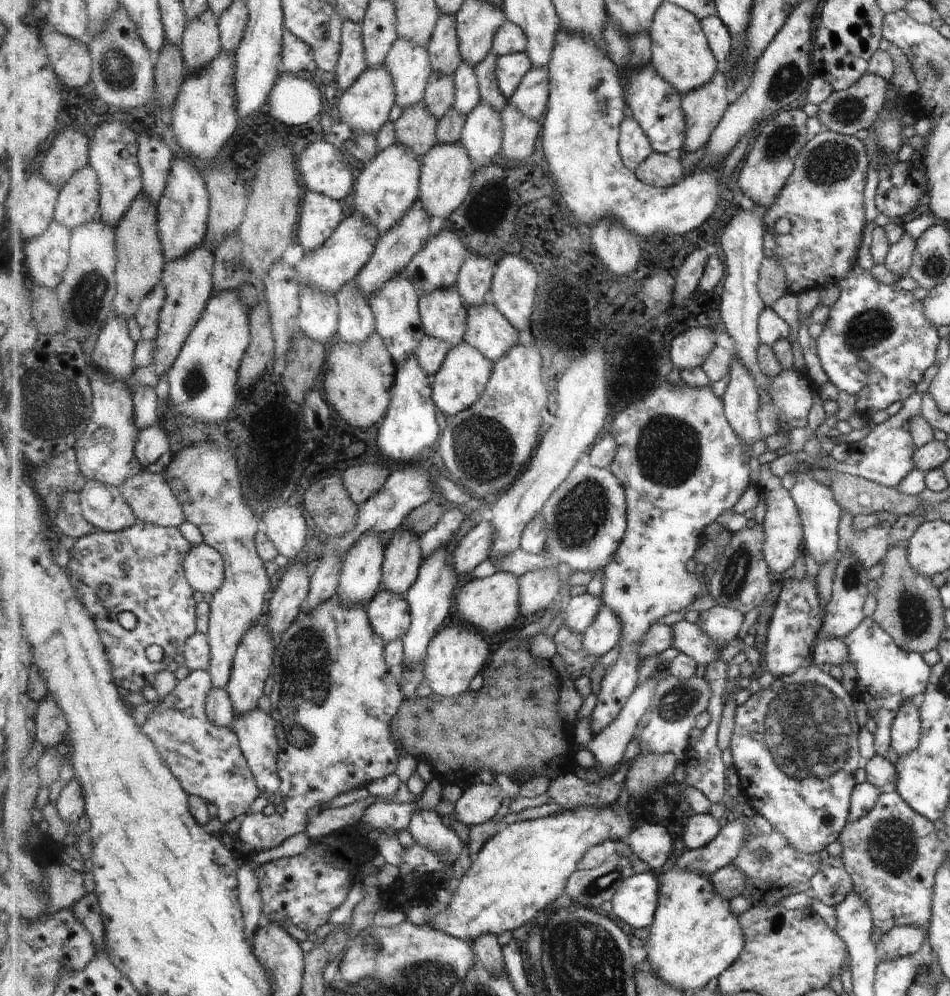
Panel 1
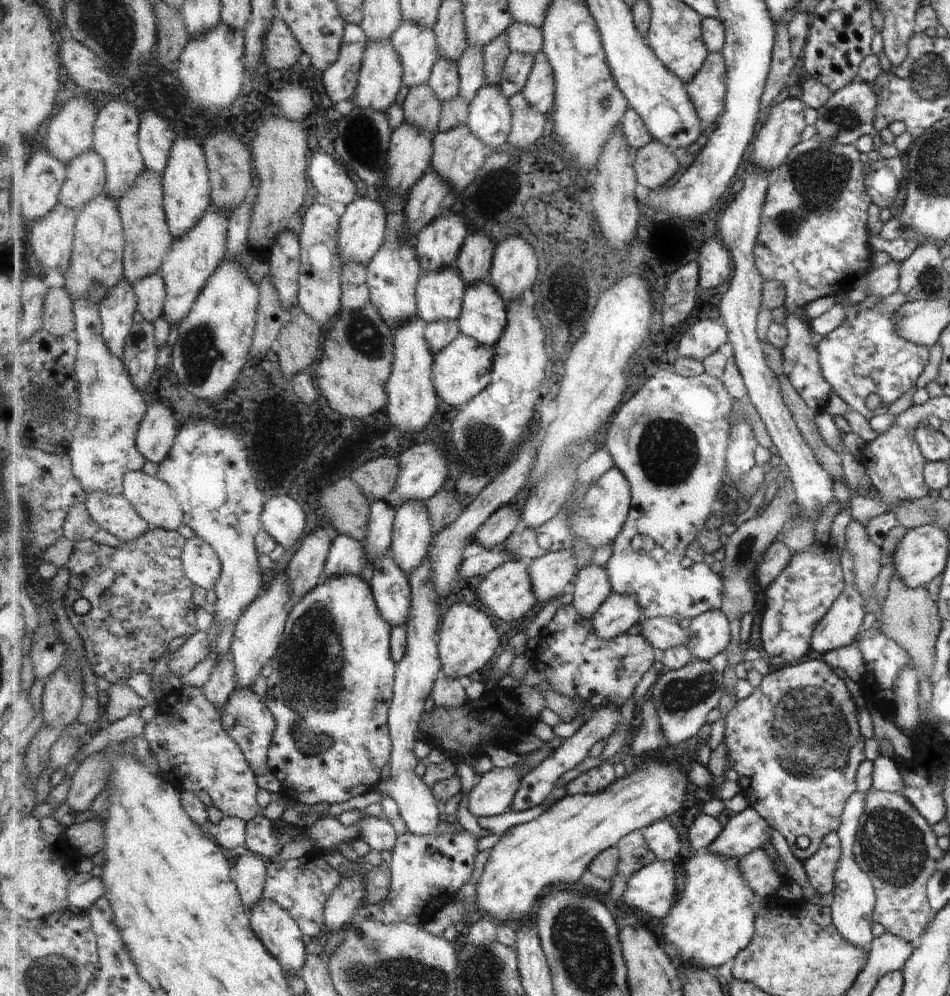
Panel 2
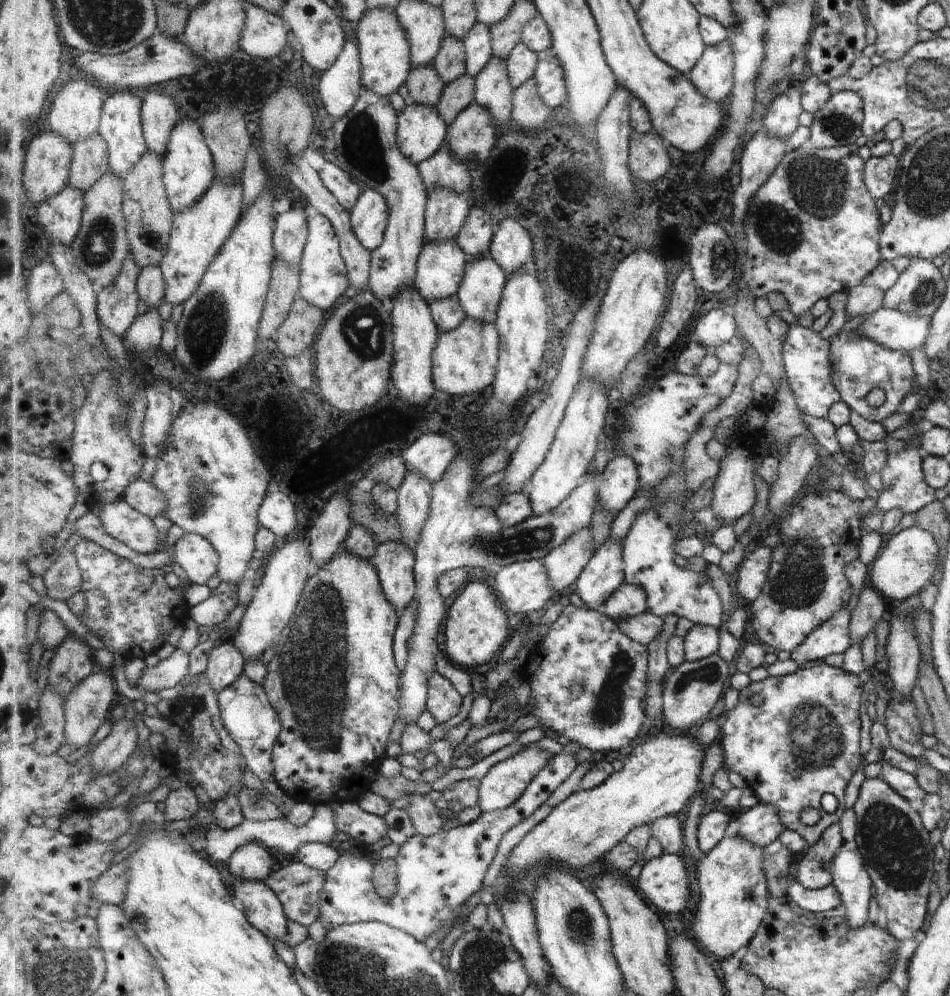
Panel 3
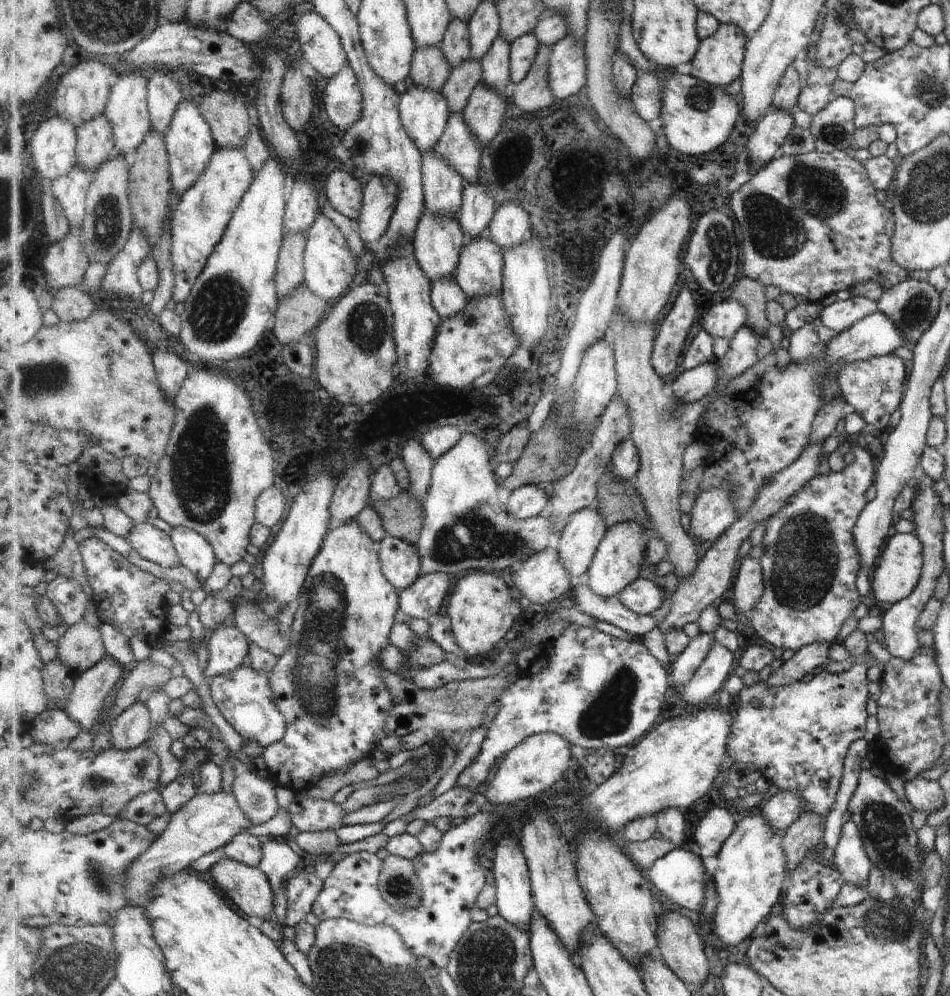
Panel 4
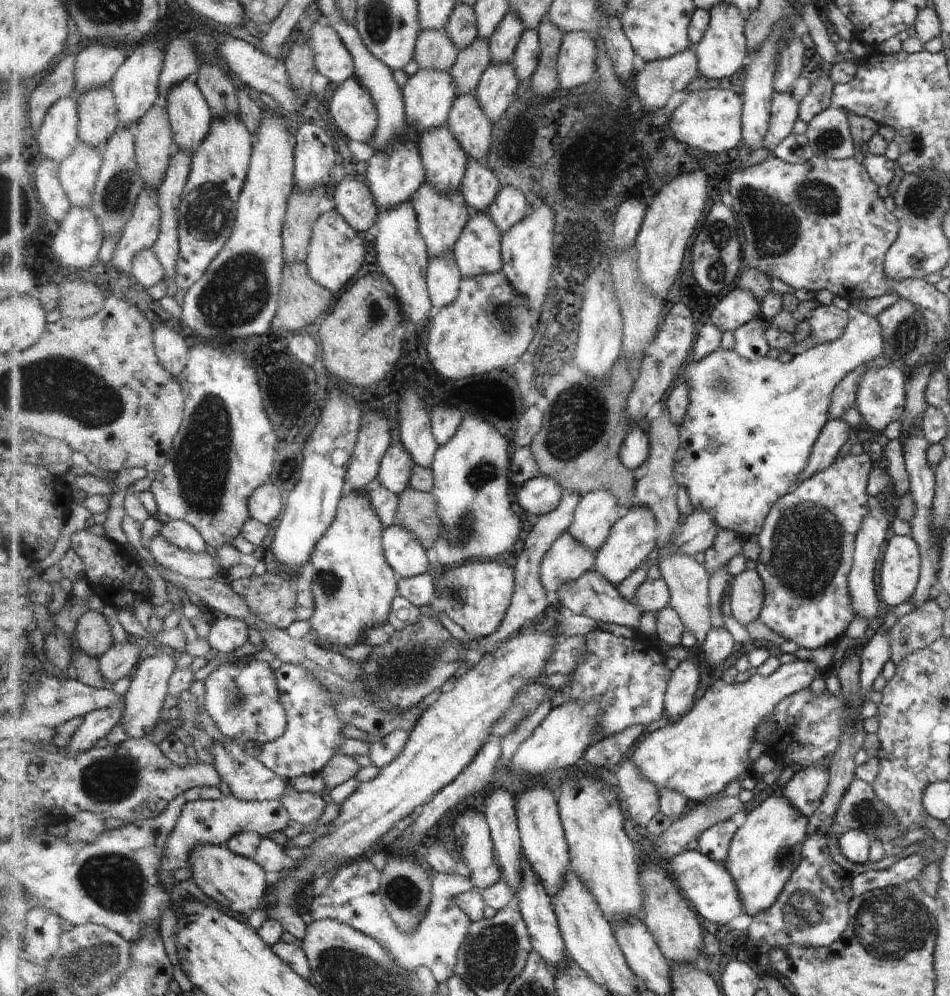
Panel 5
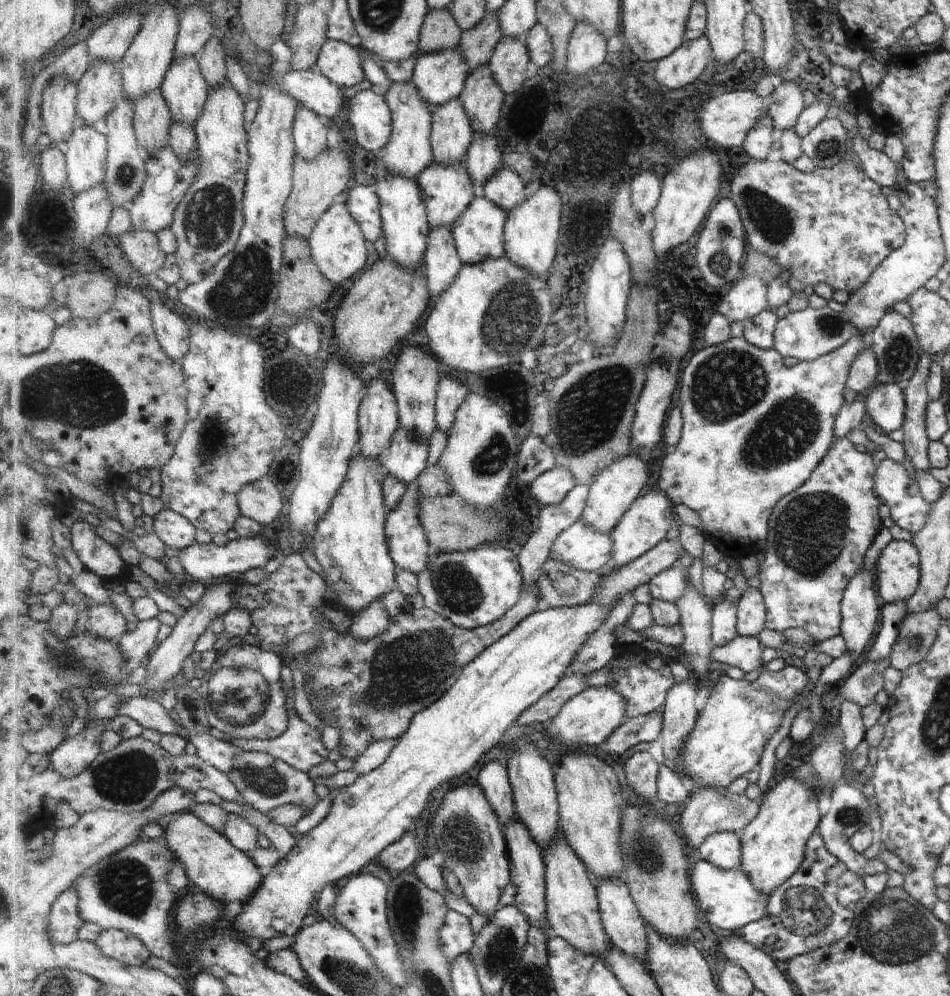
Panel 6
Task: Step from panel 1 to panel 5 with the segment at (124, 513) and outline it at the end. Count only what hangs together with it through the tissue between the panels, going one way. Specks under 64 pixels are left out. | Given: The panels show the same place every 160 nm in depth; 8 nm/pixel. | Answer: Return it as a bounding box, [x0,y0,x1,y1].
[146,535,222,579]

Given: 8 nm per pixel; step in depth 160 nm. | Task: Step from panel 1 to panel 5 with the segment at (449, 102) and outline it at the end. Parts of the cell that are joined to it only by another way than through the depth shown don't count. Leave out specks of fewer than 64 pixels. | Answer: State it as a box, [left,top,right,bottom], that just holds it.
[445,2,480,50]

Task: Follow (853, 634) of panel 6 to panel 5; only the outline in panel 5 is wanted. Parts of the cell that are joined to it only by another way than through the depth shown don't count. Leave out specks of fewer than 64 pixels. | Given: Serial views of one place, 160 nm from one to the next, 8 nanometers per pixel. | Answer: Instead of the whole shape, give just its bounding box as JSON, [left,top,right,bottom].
[848,505,889,622]

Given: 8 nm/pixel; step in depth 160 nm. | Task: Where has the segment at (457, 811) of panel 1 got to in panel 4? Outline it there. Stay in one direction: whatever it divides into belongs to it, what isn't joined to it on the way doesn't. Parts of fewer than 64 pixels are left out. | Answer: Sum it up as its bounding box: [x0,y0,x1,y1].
[486,732,573,807]

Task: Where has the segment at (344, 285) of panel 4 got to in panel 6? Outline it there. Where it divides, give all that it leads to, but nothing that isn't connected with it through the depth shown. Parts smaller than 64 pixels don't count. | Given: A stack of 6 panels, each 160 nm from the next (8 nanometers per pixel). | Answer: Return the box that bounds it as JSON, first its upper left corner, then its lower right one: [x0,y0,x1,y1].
[308,202,368,285]

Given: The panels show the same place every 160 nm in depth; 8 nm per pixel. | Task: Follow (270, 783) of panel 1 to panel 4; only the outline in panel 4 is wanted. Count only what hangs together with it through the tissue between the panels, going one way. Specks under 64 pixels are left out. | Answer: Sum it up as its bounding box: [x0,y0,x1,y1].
[207,666,286,748]

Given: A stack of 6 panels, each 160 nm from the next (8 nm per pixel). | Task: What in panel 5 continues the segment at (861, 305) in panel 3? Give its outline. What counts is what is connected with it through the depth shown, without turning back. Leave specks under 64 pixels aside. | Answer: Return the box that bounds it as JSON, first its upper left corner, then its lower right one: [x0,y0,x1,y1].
[807,305,849,344]

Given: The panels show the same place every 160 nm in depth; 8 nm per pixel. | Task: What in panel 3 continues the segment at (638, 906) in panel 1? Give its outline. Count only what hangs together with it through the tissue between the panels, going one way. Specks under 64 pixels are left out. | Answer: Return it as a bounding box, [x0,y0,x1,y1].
[634,852,691,912]

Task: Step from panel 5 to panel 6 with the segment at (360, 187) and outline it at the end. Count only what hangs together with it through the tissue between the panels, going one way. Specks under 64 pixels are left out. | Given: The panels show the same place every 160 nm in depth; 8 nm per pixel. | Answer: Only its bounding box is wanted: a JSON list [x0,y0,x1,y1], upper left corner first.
[347,185,384,242]

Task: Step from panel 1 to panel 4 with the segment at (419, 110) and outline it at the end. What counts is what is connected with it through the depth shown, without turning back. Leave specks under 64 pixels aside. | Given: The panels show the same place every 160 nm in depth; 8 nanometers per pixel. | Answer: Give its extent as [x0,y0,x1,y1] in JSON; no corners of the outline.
[410,47,452,92]

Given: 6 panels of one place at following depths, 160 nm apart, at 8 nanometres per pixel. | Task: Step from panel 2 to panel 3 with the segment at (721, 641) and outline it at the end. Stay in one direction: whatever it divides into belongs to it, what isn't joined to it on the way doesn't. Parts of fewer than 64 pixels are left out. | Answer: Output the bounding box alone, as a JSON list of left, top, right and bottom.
[685,625,720,661]

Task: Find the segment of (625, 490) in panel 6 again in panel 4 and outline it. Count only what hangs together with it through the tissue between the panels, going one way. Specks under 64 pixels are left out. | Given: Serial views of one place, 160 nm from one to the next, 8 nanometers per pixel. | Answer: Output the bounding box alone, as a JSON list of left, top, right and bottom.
[557,506,608,583]

